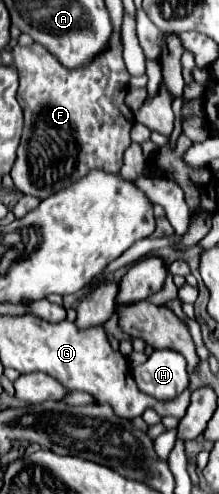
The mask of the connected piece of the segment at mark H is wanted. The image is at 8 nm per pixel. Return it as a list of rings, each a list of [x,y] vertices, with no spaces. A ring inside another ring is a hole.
[[[155,350],[145,364],[133,368],[133,380],[137,388],[157,400],[171,400],[179,396],[189,386],[189,374],[185,368],[185,358],[177,350]]]

